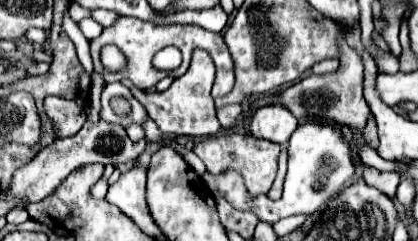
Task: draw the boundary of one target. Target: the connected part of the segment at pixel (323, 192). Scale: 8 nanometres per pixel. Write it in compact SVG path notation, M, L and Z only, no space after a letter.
M309 121L297 127L289 141L289 161L287 161L287 175L285 175L285 185L283 185L283 195L279 201L271 201L269 197L253 197L241 173L229 169L219 175L213 175L205 171L201 175L203 185L221 197L225 197L237 211L251 211L259 217L259 221L265 223L275 223L283 217L291 215L311 215L315 211L321 211L325 203L341 191L345 185L351 183L353 179L353 157L349 145L341 139L341 129L335 125L319 125L317 121Z

